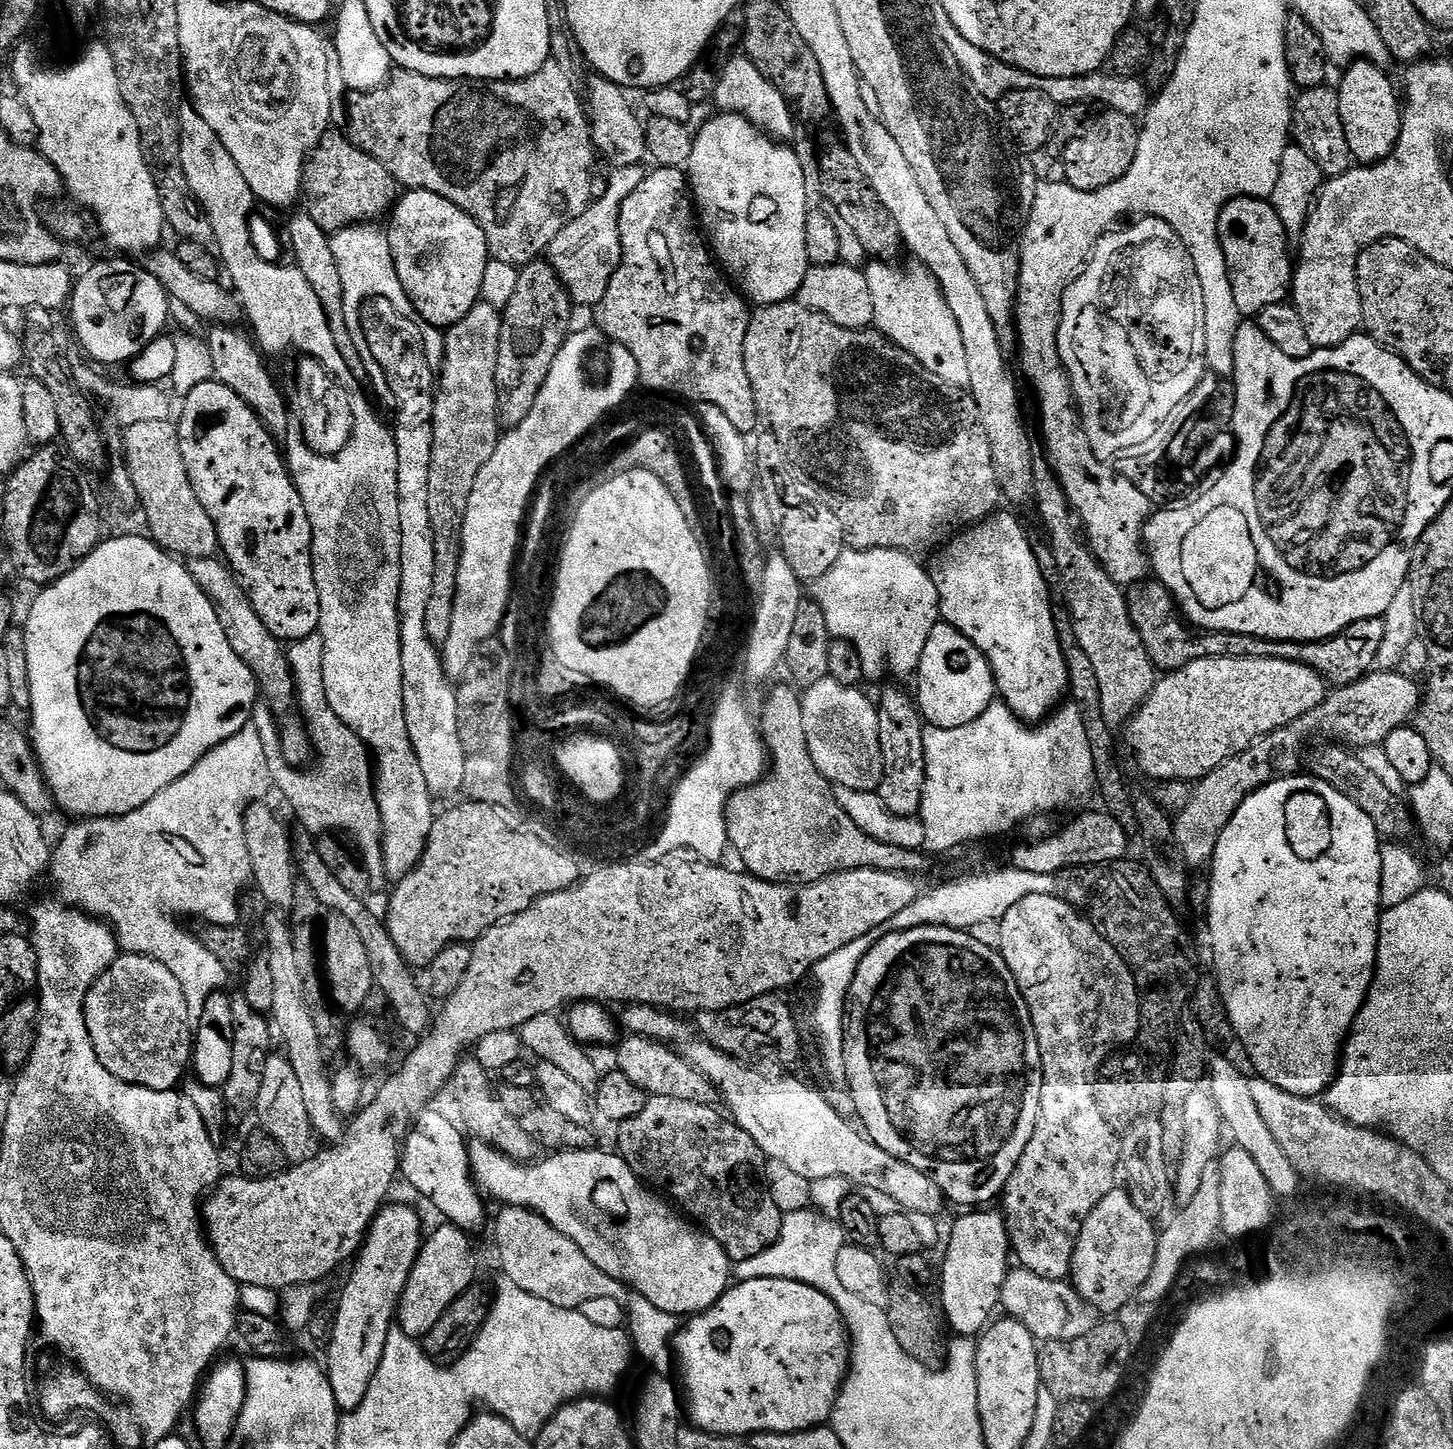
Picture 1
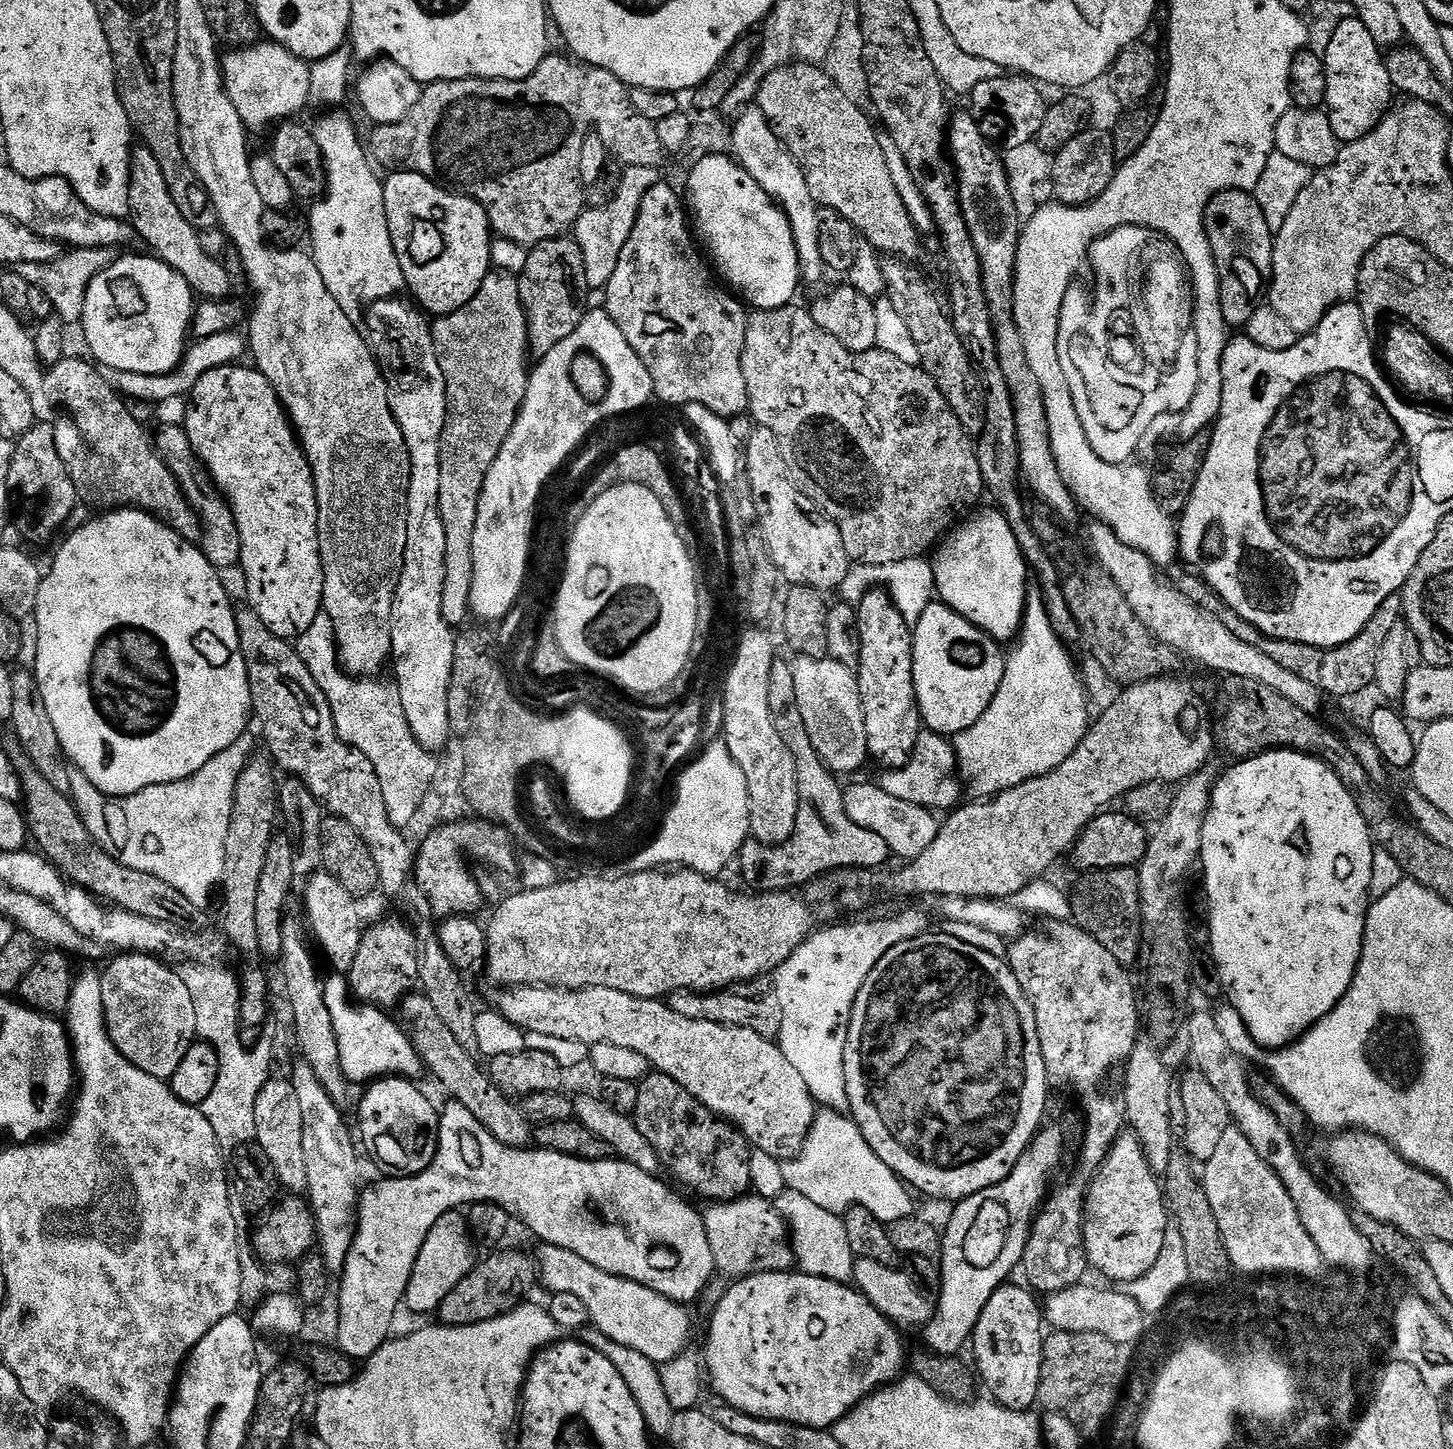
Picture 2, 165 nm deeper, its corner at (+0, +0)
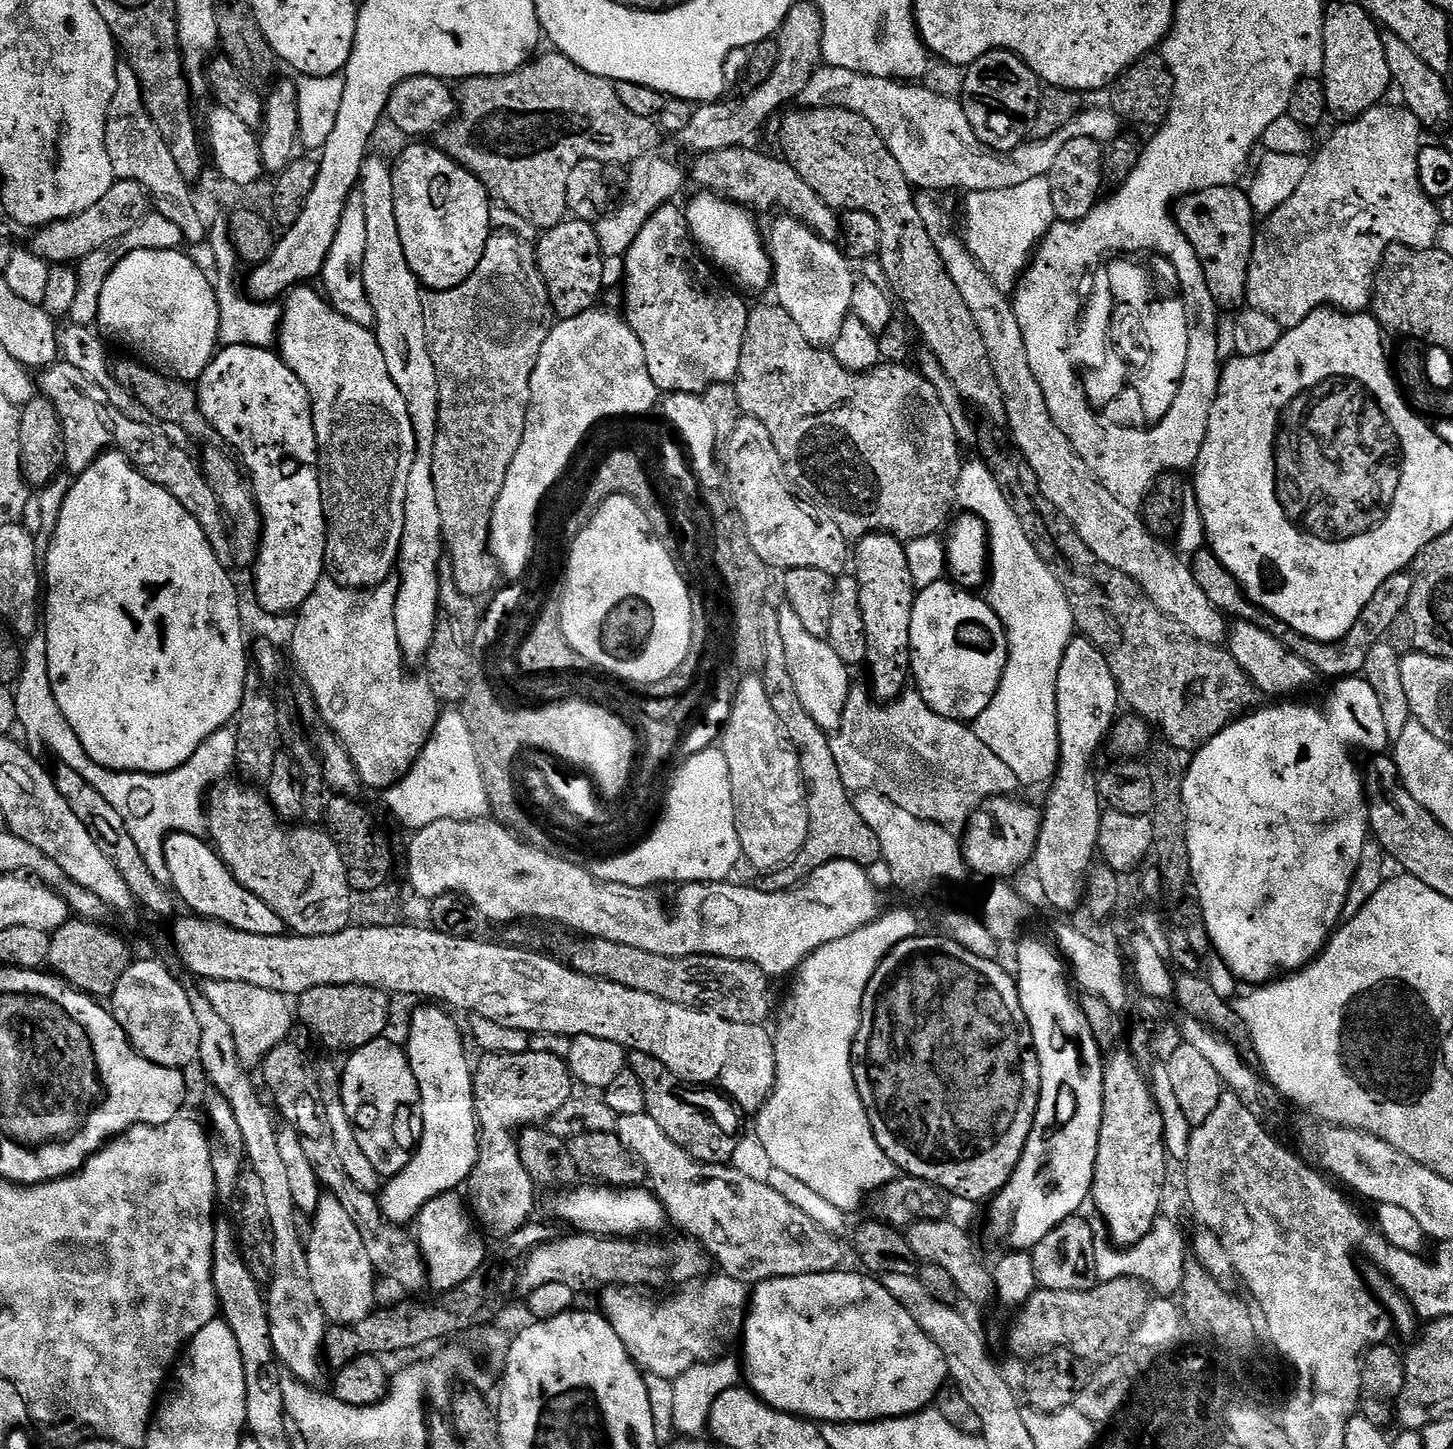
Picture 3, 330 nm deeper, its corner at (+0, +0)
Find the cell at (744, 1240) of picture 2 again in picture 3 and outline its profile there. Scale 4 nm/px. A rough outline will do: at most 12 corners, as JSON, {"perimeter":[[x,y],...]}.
{"perimeter":[[647,1112],[616,1122],[669,1221],[723,1275],[834,1272],[794,1202],[703,1164]]}

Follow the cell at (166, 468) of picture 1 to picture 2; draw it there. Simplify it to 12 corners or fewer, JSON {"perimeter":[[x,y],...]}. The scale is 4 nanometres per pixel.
{"perimeter":[[184,427],[154,436],[204,524],[202,547],[235,569],[242,542],[228,499],[200,463]]}

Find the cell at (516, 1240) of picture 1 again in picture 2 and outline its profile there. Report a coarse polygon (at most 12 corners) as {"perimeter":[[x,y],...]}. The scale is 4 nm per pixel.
{"perimeter":[[541,1243],[538,1280],[574,1294],[591,1327],[657,1366],[692,1316],[633,1280]]}

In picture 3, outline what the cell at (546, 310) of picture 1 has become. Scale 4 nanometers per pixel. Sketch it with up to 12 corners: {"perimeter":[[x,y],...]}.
{"perimeter":[[565,218],[535,245],[560,320],[597,307],[596,225]]}

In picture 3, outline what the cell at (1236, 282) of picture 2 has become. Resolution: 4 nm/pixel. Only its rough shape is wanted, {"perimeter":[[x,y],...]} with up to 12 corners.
{"perimeter":[[1240,186],[1191,192],[1176,225],[1217,309],[1239,309],[1258,231]]}

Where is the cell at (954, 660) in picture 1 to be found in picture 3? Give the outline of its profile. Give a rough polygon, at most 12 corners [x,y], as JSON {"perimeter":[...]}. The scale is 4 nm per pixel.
{"perimeter":[[947,579],[910,618],[915,691],[975,722],[1008,664],[983,595]]}

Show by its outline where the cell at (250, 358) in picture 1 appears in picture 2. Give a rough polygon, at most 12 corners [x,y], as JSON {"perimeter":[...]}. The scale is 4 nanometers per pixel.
{"perimeter":[[150,149],[130,170],[130,223],[197,297],[234,278],[202,250]]}

